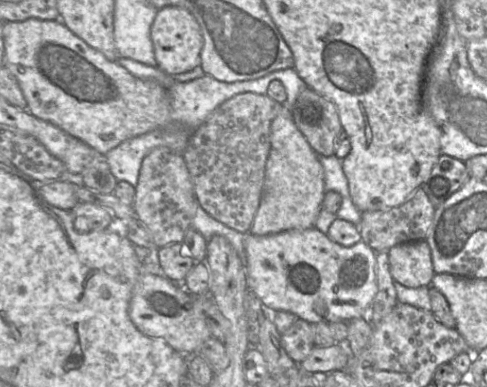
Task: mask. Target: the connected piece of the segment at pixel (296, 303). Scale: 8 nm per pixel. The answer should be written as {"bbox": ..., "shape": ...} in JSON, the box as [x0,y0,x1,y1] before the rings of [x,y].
{"bbox":[244,228,376,323],"shape":[[[317,228],[287,230],[276,234],[244,234],[247,264],[247,287],[261,300],[268,311],[288,311],[309,323],[350,321],[369,311],[375,294],[376,252],[363,241],[342,246]]]}

